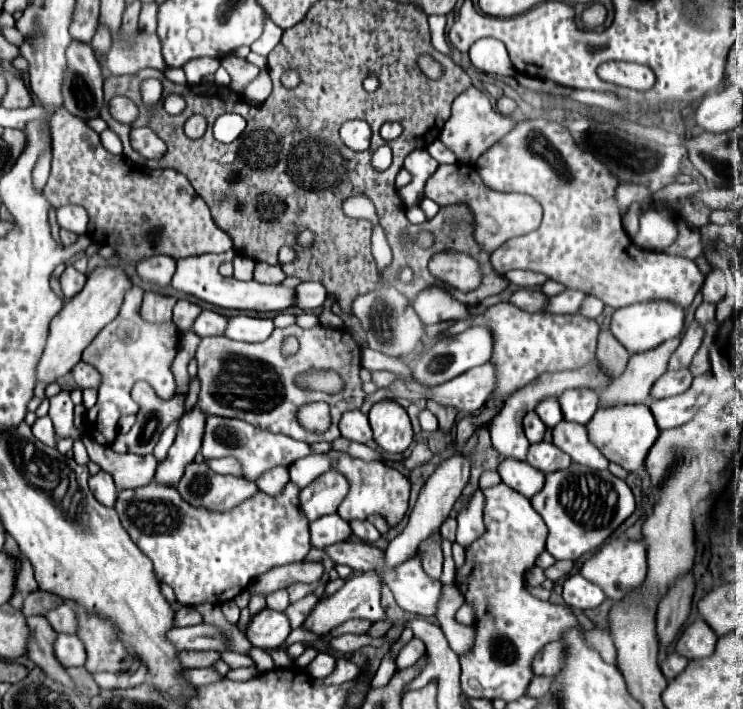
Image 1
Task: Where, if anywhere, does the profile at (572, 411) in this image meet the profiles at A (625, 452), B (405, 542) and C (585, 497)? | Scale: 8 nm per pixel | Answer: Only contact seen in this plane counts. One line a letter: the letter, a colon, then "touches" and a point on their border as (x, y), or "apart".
A: touches (592, 416)
B: apart
C: apart

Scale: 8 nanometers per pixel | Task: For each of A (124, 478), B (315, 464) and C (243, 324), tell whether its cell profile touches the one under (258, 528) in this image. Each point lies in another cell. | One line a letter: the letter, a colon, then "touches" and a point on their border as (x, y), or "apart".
A: touches (136, 487)
B: touches (295, 483)
C: apart

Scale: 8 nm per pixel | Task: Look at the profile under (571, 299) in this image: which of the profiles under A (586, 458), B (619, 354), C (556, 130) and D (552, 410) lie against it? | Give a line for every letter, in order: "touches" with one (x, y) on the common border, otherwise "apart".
A: apart
B: apart
C: touches (578, 289)
D: apart

